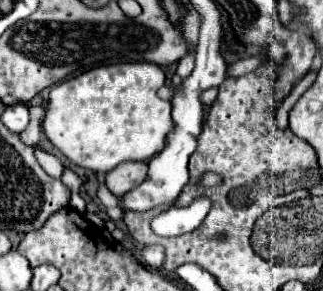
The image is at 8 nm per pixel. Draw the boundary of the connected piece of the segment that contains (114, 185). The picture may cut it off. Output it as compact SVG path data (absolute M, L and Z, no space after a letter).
M120 163L116 169L106 173L106 187L116 195L122 197L130 189L138 187L148 175L148 163Z

